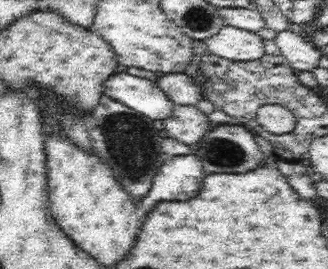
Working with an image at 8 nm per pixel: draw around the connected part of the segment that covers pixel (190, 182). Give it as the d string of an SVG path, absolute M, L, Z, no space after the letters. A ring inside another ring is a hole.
M196 155L174 156L161 165L150 193L146 195L146 199L140 199L140 205L146 211L152 211L158 201L164 199L192 199L202 189L202 181L202 161Z

